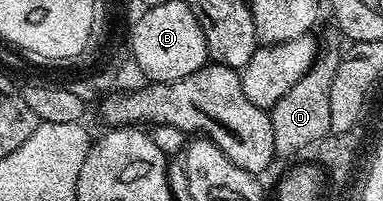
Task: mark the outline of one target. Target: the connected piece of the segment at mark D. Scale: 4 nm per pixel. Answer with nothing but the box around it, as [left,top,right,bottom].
[270,46,341,155]

